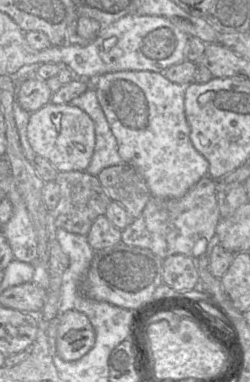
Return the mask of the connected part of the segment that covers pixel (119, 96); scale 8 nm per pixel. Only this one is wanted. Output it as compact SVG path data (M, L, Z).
M120 71L106 73L94 81L98 102L118 145L123 163L134 167L146 182L151 195L159 198L180 198L200 179L208 176L209 163L192 145L190 126L185 115L185 86L172 83L163 73Z

